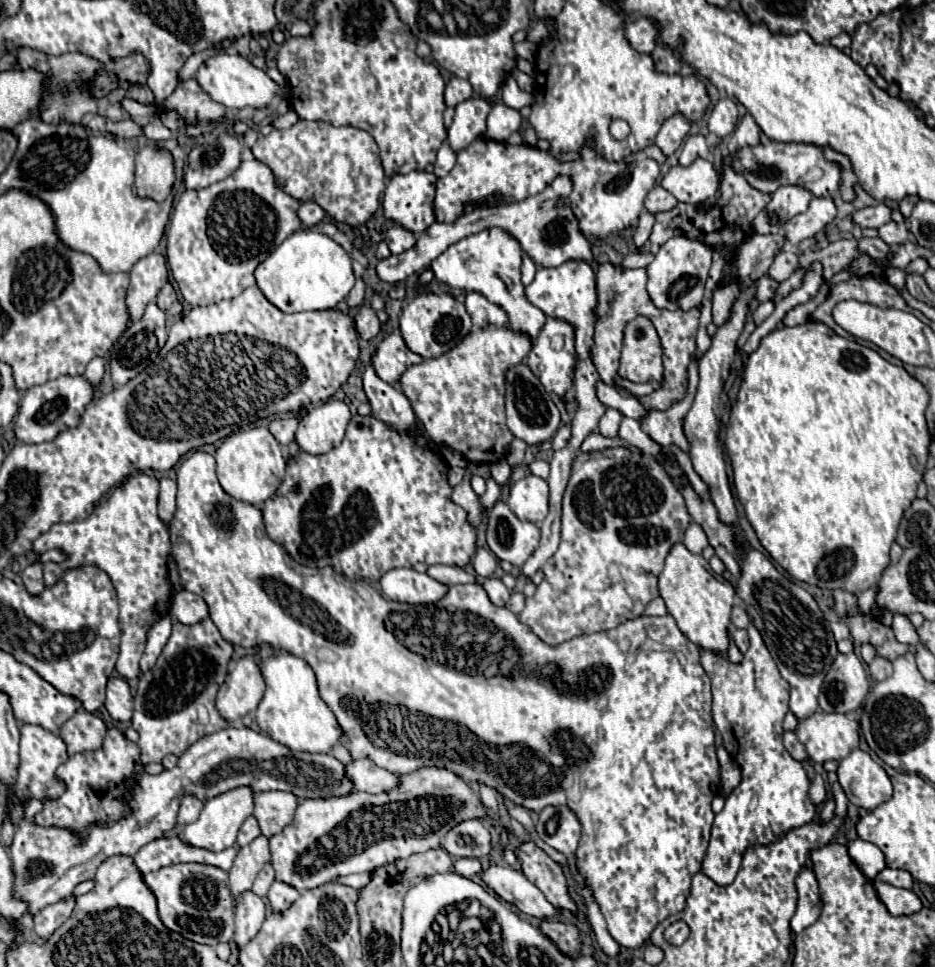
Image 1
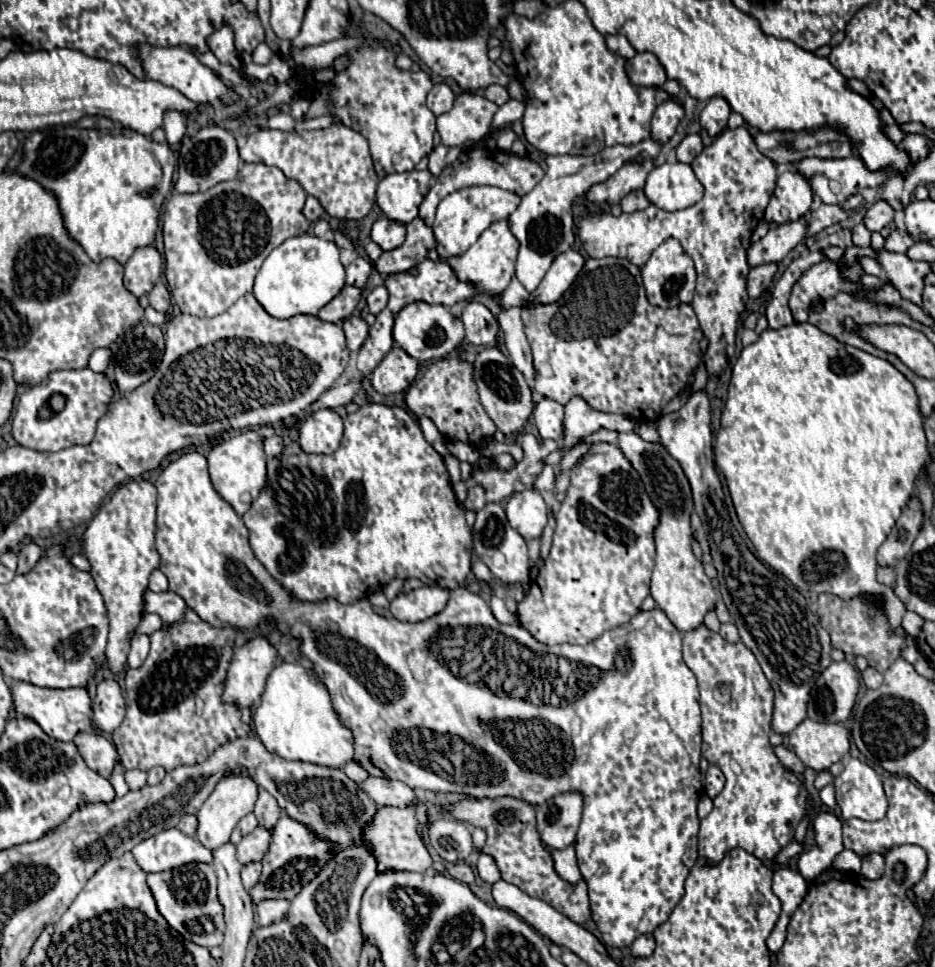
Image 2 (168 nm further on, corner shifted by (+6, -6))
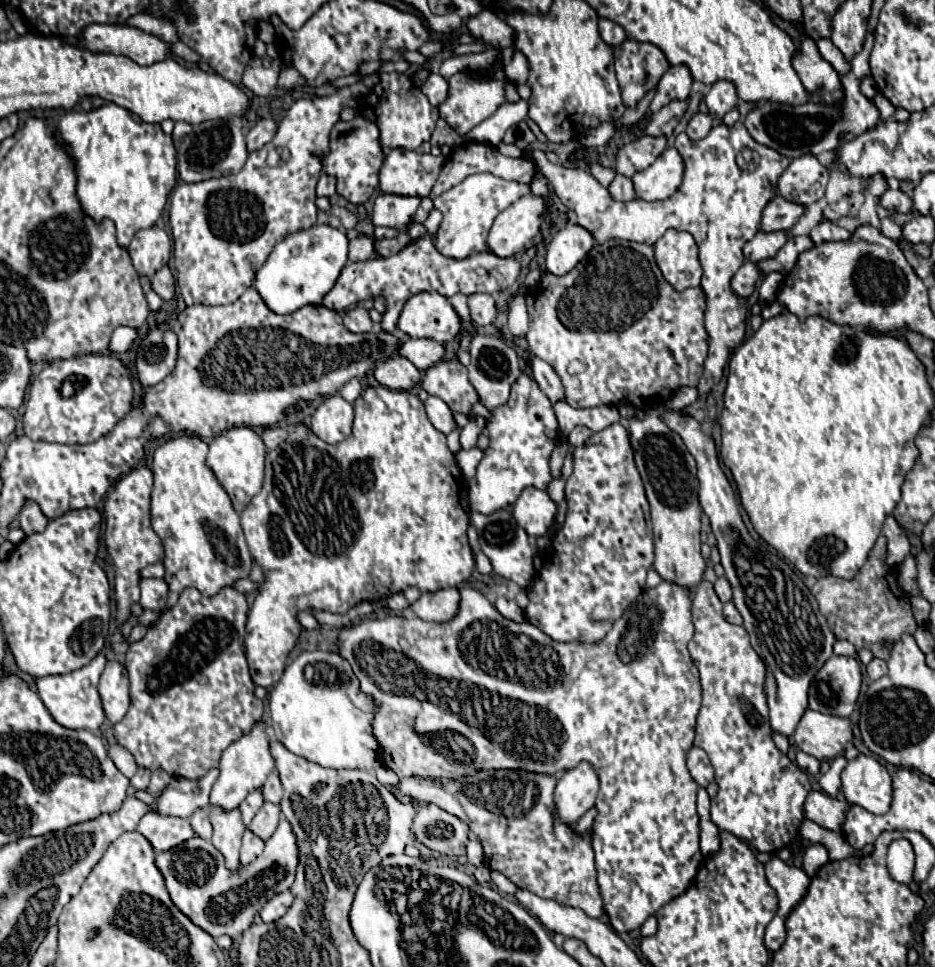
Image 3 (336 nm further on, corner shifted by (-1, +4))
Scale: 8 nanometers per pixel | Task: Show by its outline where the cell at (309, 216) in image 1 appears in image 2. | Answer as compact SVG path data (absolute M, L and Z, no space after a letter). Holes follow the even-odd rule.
M307 196L307 202L305 202L305 208L303 208L303 214L305 214L311 222L315 222L315 220L319 220L319 218L323 216L323 206L319 204L319 200L317 200L315 196Z

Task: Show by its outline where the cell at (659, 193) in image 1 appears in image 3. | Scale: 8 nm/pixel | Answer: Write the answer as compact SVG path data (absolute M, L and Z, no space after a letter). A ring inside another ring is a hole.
M618 174L614 178L614 182L608 186L608 190L610 190L612 198L616 198L616 200L634 200L634 198L638 198L632 180L624 178L622 174Z

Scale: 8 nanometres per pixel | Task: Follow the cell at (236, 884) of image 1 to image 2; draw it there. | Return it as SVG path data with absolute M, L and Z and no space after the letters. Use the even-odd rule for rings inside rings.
M257 826L253 832L249 832L249 836L245 836L239 844L237 844L237 858L241 864L249 864L255 860L261 860L269 848L271 842L271 832L267 828Z

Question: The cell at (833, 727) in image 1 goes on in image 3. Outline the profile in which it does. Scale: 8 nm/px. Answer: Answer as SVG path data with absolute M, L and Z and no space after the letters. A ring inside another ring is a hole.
M806 710L794 732L794 742L802 752L818 760L834 760L852 742L850 720Z

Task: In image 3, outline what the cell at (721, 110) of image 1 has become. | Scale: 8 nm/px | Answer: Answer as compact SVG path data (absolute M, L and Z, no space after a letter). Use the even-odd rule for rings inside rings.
M720 80L720 82L712 84L712 90L706 96L706 106L708 106L712 118L722 120L726 112L736 108L736 104L738 104L738 94L736 94L736 88L732 82Z

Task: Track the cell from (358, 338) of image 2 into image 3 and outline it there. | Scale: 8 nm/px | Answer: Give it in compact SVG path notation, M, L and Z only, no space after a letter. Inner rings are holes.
M350 306L346 310L346 316L344 316L344 326L356 334L372 332L372 320L370 320L368 310L360 308L360 306Z

